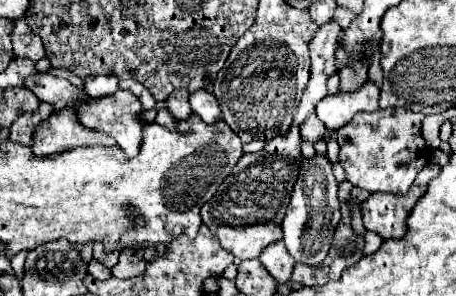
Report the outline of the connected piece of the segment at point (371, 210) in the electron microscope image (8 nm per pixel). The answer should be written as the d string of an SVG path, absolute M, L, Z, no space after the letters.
M428 163L405 196L371 194L367 202L361 206L365 230L377 232L383 240L403 238L407 232L405 218L415 206L415 202L421 198L421 188L427 188L429 180L438 176L440 171L439 165Z

